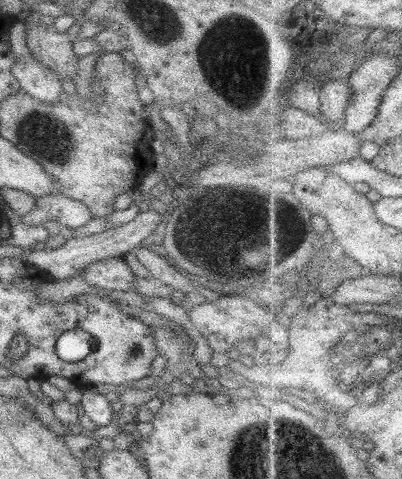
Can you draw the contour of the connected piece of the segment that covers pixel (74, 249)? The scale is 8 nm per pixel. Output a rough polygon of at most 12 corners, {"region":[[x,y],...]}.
{"region":[[149,209],[133,220],[61,246],[24,249],[22,261],[67,279],[95,261],[140,246],[161,222]]}

